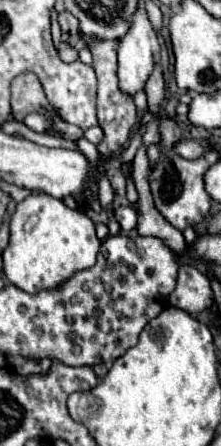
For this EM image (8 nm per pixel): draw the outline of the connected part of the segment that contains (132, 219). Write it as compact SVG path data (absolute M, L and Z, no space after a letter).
M130 205L128 207L116 207L114 217L120 223L122 231L132 231L136 225L136 211Z

